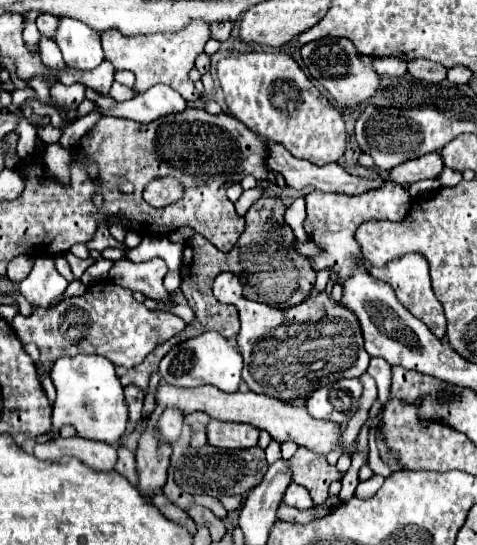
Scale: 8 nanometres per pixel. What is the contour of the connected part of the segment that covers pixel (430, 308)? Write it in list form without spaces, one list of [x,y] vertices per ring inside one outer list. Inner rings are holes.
[[[416,252],[404,254],[402,258],[390,260],[384,268],[370,268],[368,272],[370,272],[374,278],[378,278],[378,280],[388,282],[388,284],[394,288],[398,300],[400,300],[416,318],[420,318],[438,338],[444,338],[444,334],[446,334],[444,308],[442,308],[440,300],[438,300],[438,298],[434,296],[434,292],[432,292],[432,284],[430,284],[430,276],[428,276],[428,262],[424,260],[422,254],[416,254]]]

